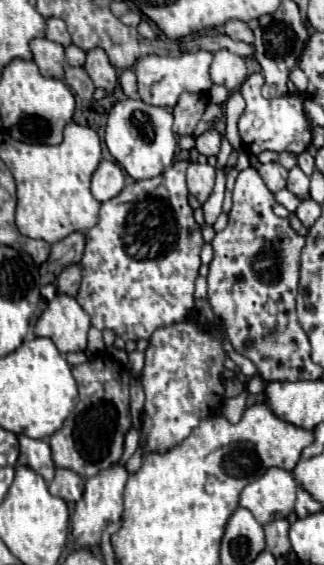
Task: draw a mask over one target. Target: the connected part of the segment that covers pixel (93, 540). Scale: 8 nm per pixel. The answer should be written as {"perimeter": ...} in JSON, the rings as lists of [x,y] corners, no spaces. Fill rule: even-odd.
{"perimeter":[[[116,463],[110,465],[108,469],[102,469],[96,477],[86,479],[86,489],[82,499],[76,503],[76,513],[72,515],[72,535],[76,539],[76,543],[80,547],[88,547],[92,549],[94,545],[100,543],[102,531],[110,525],[110,523],[118,523],[122,519],[124,513],[124,487],[126,487],[126,479],[128,479],[128,471],[124,465]]]}

